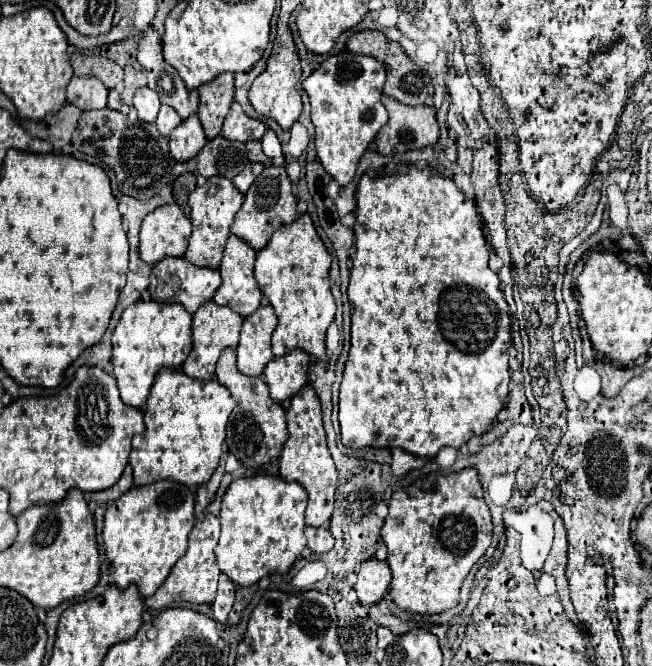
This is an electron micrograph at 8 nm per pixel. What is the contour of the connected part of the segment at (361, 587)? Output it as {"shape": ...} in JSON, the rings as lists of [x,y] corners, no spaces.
{"shape":[[[376,557],[364,561],[358,569],[358,581],[354,585],[358,599],[362,605],[372,605],[384,599],[390,587],[390,567],[386,561],[378,561]]]}

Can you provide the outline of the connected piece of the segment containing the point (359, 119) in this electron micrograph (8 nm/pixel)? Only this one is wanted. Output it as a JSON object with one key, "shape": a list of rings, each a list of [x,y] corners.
{"shape":[[[342,51],[330,55],[312,71],[302,87],[310,97],[312,123],[316,127],[316,151],[322,167],[344,187],[356,175],[362,153],[370,147],[380,127],[388,121],[388,113],[380,103],[386,81],[386,67],[368,55]]]}

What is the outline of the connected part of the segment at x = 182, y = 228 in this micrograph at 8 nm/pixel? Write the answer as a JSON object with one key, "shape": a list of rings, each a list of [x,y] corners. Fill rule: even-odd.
{"shape":[[[172,203],[154,209],[140,229],[140,257],[148,265],[156,265],[166,257],[182,257],[190,239],[190,219]]]}

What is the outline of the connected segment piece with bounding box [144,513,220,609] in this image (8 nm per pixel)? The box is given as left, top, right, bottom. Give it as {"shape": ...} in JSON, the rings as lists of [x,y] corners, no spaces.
{"shape":[[[208,513],[208,515],[204,515],[204,519],[196,521],[194,529],[190,531],[186,555],[176,561],[170,575],[162,583],[162,587],[152,597],[144,599],[144,605],[150,609],[164,609],[176,601],[210,605],[216,597],[216,583],[218,583],[218,575],[220,575],[220,569],[218,569],[216,557],[214,557],[214,547],[218,543],[218,535],[220,535],[220,521],[212,513]]]}

